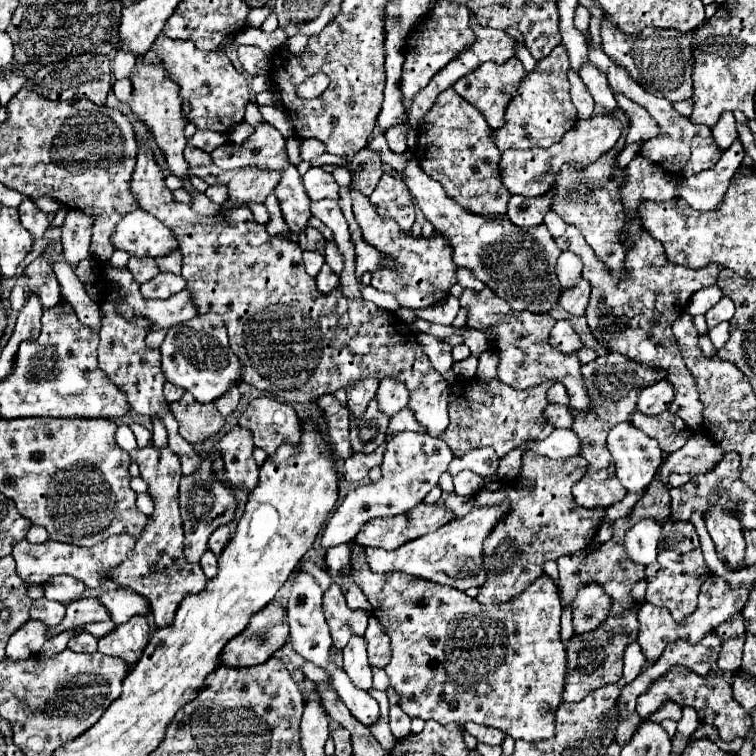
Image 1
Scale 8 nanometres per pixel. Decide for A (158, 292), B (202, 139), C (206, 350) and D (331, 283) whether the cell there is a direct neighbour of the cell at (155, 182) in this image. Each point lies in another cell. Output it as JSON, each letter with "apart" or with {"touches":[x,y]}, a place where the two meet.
{"A":{"touches":[184,280]},"B":"apart","C":{"touches":[228,339]},"D":{"touches":[322,292]}}

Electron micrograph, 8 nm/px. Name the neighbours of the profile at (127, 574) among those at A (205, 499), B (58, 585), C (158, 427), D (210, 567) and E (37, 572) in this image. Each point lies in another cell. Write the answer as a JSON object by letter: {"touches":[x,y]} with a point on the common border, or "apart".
{"A":{"touches":[182,524]},"B":"apart","C":{"touches":[157,447]},"D":{"touches":[203,571]},"E":{"touches":[121,561]}}

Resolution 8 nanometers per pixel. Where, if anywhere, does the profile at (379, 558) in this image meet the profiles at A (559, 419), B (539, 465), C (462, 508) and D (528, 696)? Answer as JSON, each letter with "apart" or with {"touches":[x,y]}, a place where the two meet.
{"A":"apart","B":{"touches":[492,531]},"C":{"touches":[466,514]},"D":{"touches":[409,574]}}

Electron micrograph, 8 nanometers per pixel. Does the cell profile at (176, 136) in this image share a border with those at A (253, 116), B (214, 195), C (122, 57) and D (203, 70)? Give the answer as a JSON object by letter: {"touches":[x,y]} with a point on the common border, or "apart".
{"A":"apart","B":{"touches":[212,200]},"C":{"touches":[133,66]},"D":{"touches":[167,74]}}

